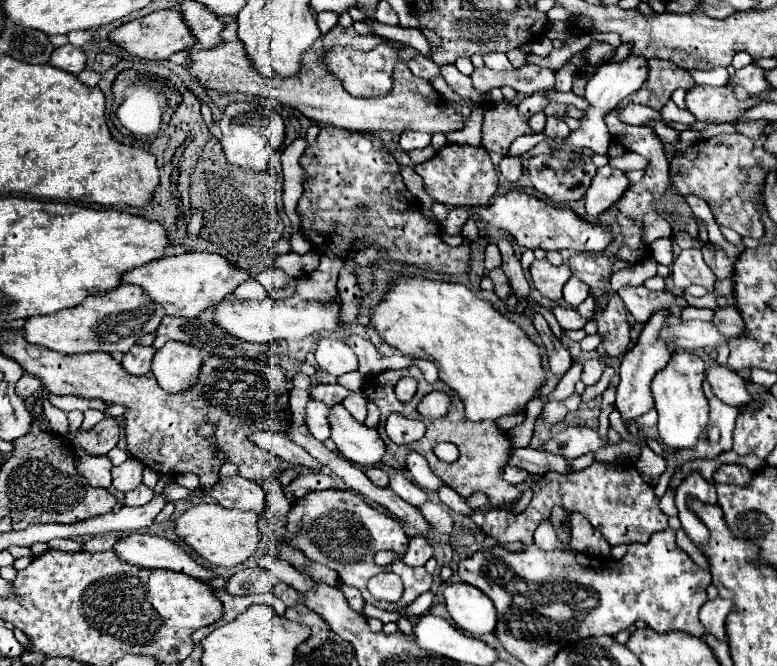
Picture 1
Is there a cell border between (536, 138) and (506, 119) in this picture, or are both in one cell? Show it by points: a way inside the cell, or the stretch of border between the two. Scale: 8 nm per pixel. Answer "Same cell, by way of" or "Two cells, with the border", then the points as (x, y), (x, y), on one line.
Two cells, with the border (507, 154), (511, 144), (517, 138), (524, 135), (531, 135), (532, 133)

